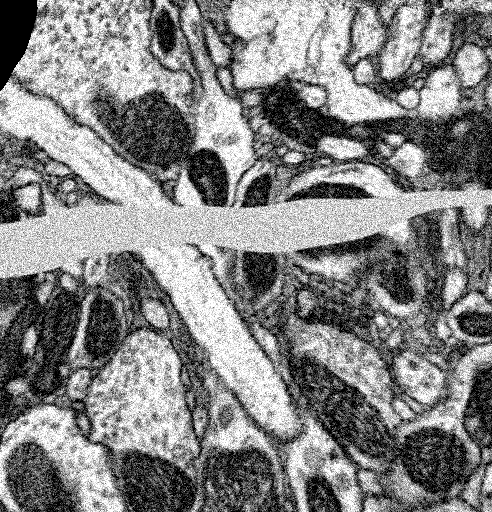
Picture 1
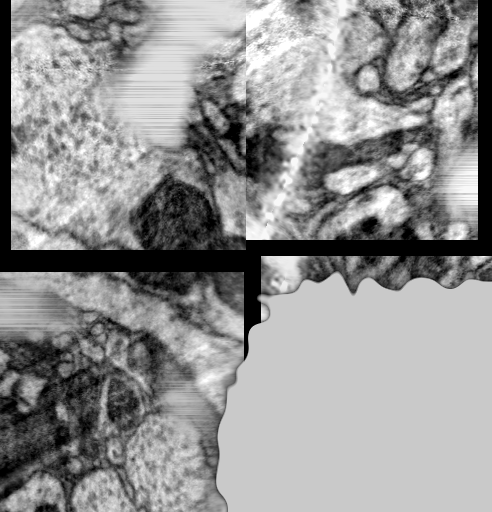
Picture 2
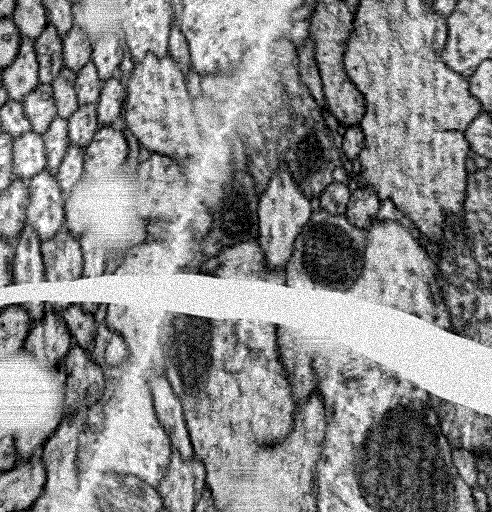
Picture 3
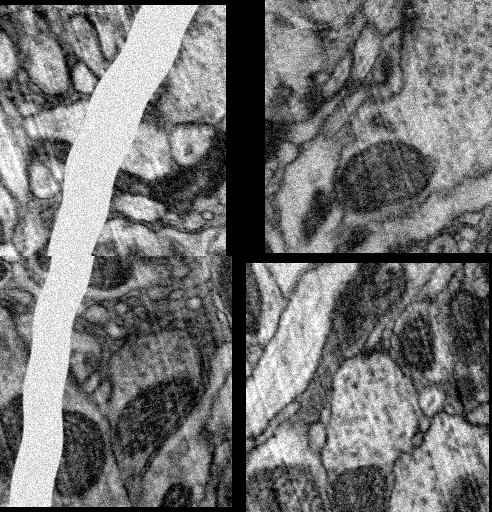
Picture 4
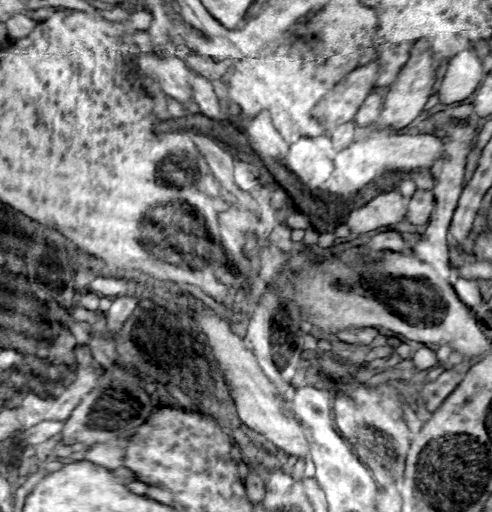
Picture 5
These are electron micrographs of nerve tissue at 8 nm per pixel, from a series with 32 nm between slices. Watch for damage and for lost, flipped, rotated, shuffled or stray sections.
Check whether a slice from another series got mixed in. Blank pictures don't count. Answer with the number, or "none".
3

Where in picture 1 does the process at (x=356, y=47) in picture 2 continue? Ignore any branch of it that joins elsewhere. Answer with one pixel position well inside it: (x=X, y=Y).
(x=368, y=35)

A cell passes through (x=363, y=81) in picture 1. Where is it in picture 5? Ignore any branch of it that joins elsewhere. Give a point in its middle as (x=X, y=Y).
(x=369, y=111)

